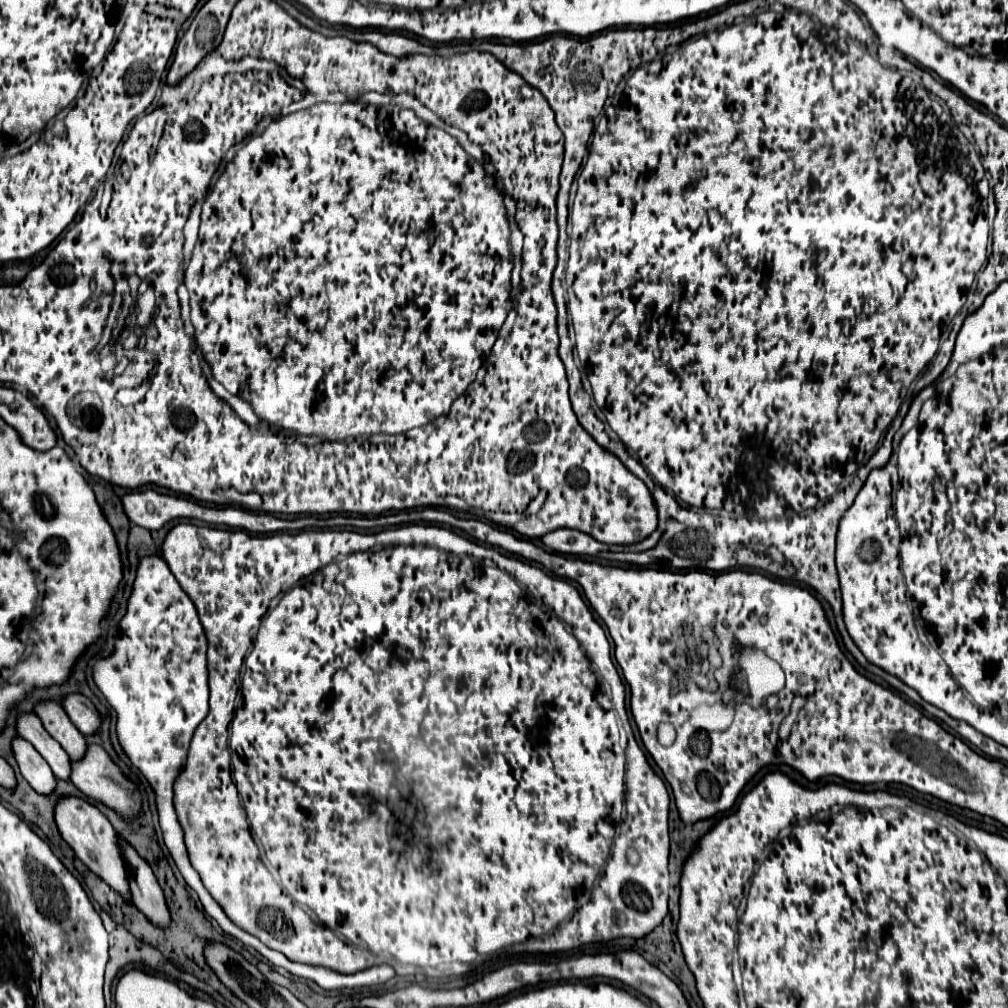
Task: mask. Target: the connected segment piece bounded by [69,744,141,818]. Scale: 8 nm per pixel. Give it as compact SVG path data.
M89 744L87 752L85 752L85 756L81 760L71 760L71 776L69 778L83 794L103 802L105 806L109 806L115 812L123 814L123 818L133 818L141 808L141 800L139 800L139 796L135 792L135 784L129 782L121 774L121 770L111 762L109 754L97 744Z

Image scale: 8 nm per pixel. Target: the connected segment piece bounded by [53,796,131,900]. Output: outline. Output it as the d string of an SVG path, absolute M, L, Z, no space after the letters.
M61 796L55 804L53 810L55 816L55 824L63 836L63 840L75 850L77 858L91 870L95 872L99 878L103 878L113 890L121 892L125 900L131 900L129 888L127 888L127 878L125 878L125 862L117 850L117 838L115 838L115 830L109 824L109 820L101 814L101 810L93 804L89 804L83 798L77 796Z

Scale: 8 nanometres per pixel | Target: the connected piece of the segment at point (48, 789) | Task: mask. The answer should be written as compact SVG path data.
M15 736L11 748L19 764L19 770L23 778L31 784L31 788L37 790L39 794L51 794L55 790L55 776L49 764L45 764L43 756L33 748L33 744L23 740L21 736Z

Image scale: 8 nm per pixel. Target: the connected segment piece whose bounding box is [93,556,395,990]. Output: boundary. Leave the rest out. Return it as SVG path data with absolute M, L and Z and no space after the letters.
M161 556L139 558L137 576L133 582L133 592L127 600L127 612L119 622L119 636L115 638L115 650L109 658L101 658L93 666L93 680L103 692L107 702L117 712L117 740L131 760L131 764L145 776L149 786L155 790L159 826L163 830L165 846L171 852L175 866L191 886L205 912L221 926L225 934L235 936L245 946L261 952L271 964L285 968L297 978L313 980L323 990L341 990L341 988L363 988L385 984L395 976L395 970L387 964L373 966L355 974L339 974L319 966L305 966L291 962L277 950L267 948L259 938L241 930L229 920L223 908L211 898L205 890L199 874L193 870L187 850L183 844L183 832L177 824L177 814L173 808L173 782L183 770L187 760L187 748L193 736L193 730L209 712L209 686L207 686L207 638L203 626L197 618L195 604L189 600L185 590L177 584L175 576L169 572L169 566Z

